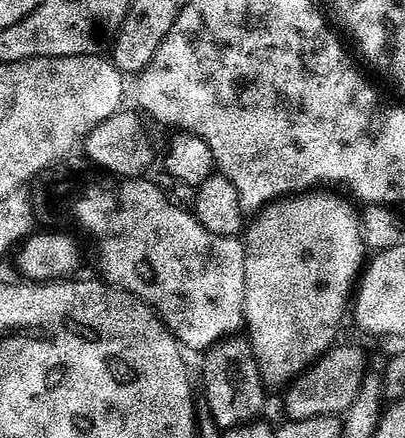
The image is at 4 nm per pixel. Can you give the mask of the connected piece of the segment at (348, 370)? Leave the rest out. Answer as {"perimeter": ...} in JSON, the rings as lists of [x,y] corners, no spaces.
{"perimeter":[[[353,345],[334,347],[316,363],[308,366],[300,377],[290,381],[285,393],[285,417],[302,421],[311,417],[328,417],[348,413],[365,384],[365,353]]]}

